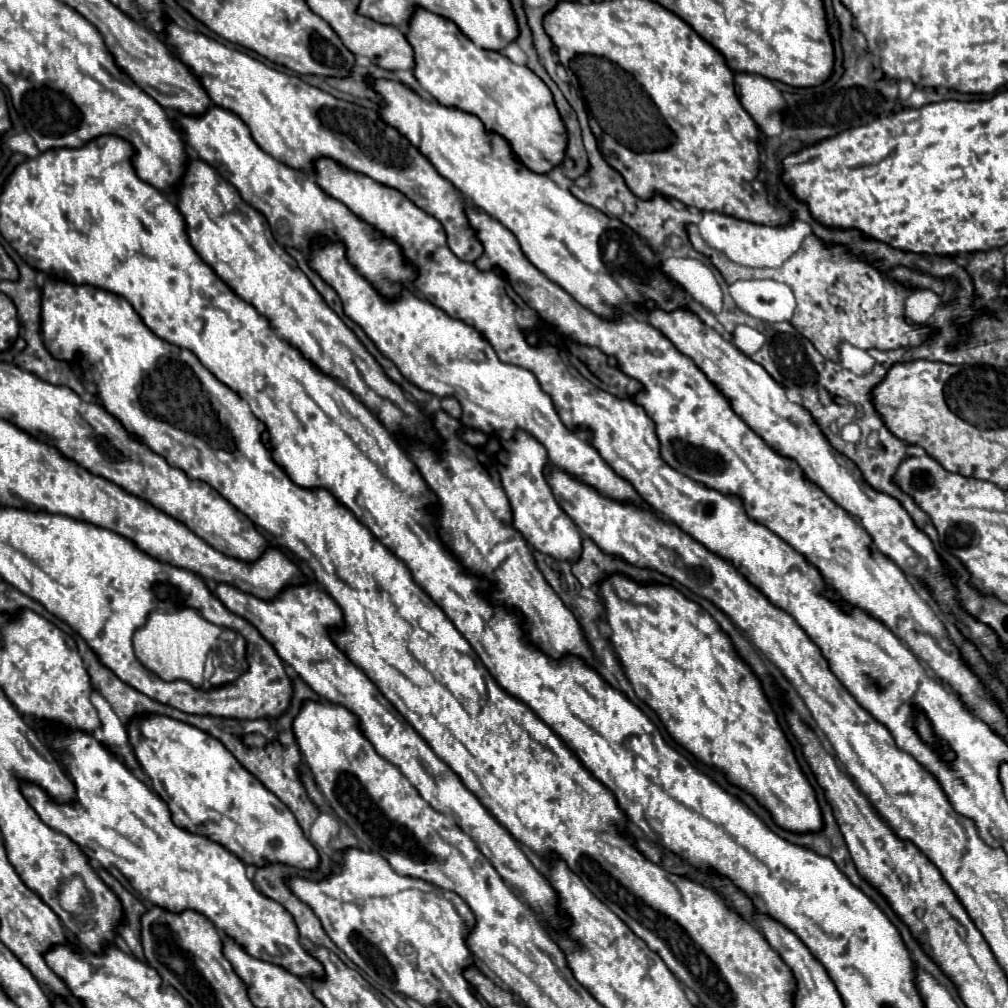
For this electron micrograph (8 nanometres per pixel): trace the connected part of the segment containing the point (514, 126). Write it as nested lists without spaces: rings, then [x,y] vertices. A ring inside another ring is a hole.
[[[420,6],[412,12],[412,16],[408,20],[406,40],[414,50],[414,78],[440,104],[456,106],[456,108],[462,108],[464,112],[476,114],[482,120],[484,128],[488,132],[500,134],[510,144],[514,158],[532,172],[546,174],[562,162],[564,150],[566,150],[564,122],[560,120],[560,114],[554,106],[552,92],[534,72],[530,72],[528,66],[518,66],[518,64],[510,62],[506,56],[502,56],[500,52],[484,50],[484,48],[476,46],[470,38],[466,38],[458,30],[458,26],[454,22],[450,22],[448,18],[442,18],[438,14],[432,14]]]

